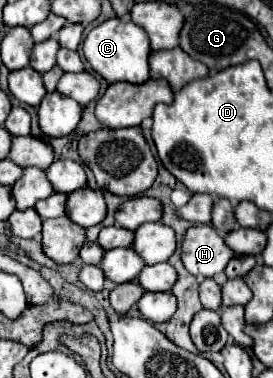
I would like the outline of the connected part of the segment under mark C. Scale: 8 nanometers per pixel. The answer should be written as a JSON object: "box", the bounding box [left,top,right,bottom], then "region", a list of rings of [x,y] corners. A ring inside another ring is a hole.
{"box":[82,18,150,84],"region":[[[112,18],[112,20],[98,24],[96,28],[88,32],[82,44],[82,50],[92,70],[98,72],[108,84],[114,84],[114,82],[142,84],[150,78],[148,76],[148,54],[150,54],[148,36],[144,36],[144,30],[140,30],[130,20]]]}

